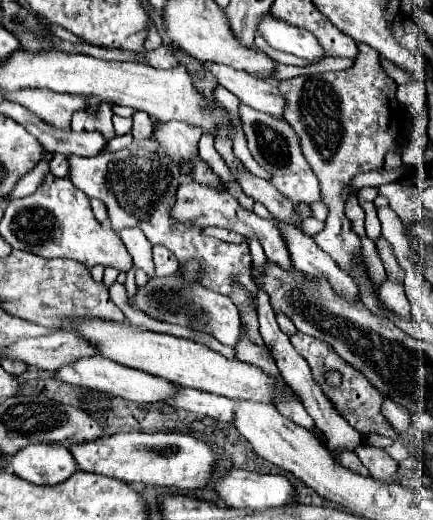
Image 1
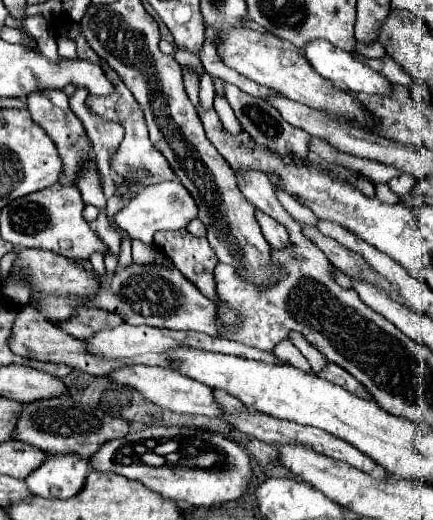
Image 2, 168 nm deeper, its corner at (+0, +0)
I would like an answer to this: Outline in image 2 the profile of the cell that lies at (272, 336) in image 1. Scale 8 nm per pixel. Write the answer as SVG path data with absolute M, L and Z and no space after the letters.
M281 342L281 344L275 348L275 354L277 354L283 362L289 362L291 366L295 366L295 368L299 368L299 370L305 370L305 372L311 372L309 362L305 360L305 356L303 356L291 342Z

